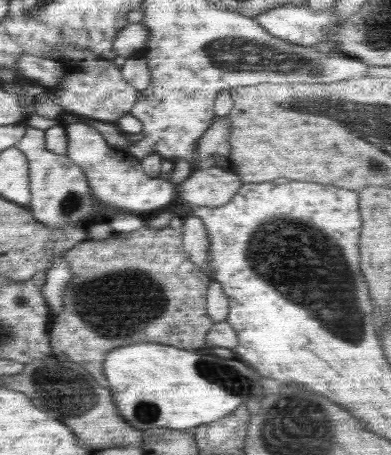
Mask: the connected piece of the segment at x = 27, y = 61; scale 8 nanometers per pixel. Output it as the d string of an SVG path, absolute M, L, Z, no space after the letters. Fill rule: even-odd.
M29 54L17 57L17 65L17 69L26 79L33 79L46 87L59 84L61 78L71 72L67 71L67 65L61 65L59 61Z

